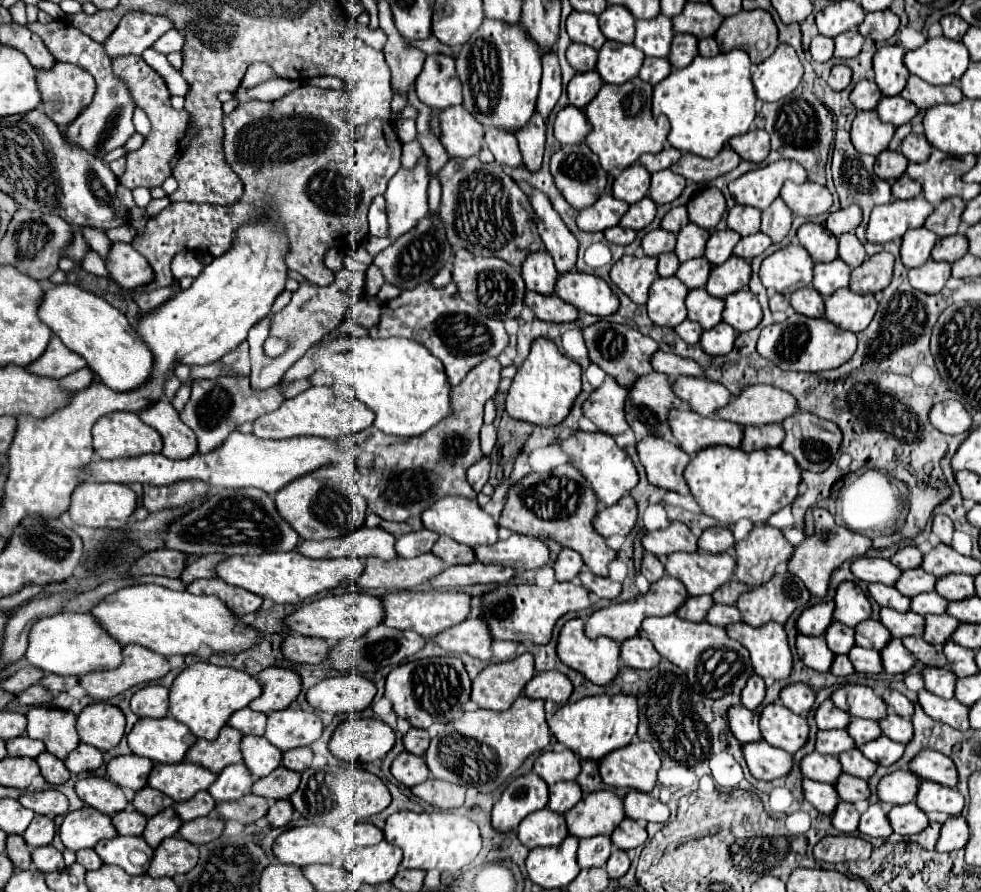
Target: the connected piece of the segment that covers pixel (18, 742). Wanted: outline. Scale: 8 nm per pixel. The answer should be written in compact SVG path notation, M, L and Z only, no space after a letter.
M19 736L13 740L7 740L7 752L9 752L9 756L37 758L41 752L45 752L45 744L41 740L31 740L27 736Z

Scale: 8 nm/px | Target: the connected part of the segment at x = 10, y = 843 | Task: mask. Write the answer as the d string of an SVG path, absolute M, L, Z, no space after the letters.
M11 834L7 838L7 856L15 864L17 870L29 870L31 868L31 850L25 844L23 836Z

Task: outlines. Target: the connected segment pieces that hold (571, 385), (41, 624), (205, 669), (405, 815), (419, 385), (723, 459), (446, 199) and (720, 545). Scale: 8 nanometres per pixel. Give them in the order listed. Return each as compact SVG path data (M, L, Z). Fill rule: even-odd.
M539 338L533 342L527 360L513 378L507 394L507 412L509 416L533 426L551 428L567 418L581 390L581 366L575 360L563 356L551 340Z
M55 614L39 620L29 634L27 662L41 668L43 672L59 674L59 676L83 676L99 670L113 670L121 666L123 646L111 638L103 626L91 614Z
M197 662L187 666L171 684L169 688L169 714L189 726L189 730L197 738L215 740L219 730L227 724L229 716L235 710L249 706L255 698L261 696L261 686L257 678L249 676L247 672L235 668L221 668L205 662Z
M397 812L391 814L383 828L385 840L403 850L403 868L459 872L463 866L475 860L481 850L481 834L473 820L453 812Z
M339 336L337 340L331 340L315 354L315 366L335 378L335 384L331 388L345 396L347 400L361 400L375 412L373 426L389 436L399 438L413 438L421 436L435 424L439 424L443 418L451 414L451 386L445 374L445 368L439 358L435 358L427 348L423 348L419 342L413 342L409 338L391 336L391 338L349 338Z
M711 446L701 450L687 464L685 480L695 502L707 516L723 524L735 524L741 518L749 518L753 524L765 524L769 516L791 506L799 496L801 468L795 458L781 448L765 448L747 454L741 448Z
M471 156L467 160L451 158L443 166L443 170L439 172L439 182L441 182L441 188L443 188L441 218L445 222L447 238L453 246L453 250L465 248L475 256L495 256L495 258L501 258L501 260L509 262L517 270L521 270L527 254L533 254L533 252L541 250L543 242L539 238L535 222L531 222L533 220L533 206L531 206L527 194L503 172L501 166L483 164L479 160L479 156Z
M715 526L715 528L707 528L703 532L703 536L699 538L699 548L711 554L721 554L727 552L735 546L735 538L733 532L725 526Z

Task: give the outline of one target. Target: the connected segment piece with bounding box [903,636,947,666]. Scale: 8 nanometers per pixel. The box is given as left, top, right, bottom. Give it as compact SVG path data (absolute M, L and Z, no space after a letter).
M909 636L903 640L903 646L921 662L923 666L947 666L947 658L929 642L917 636Z

